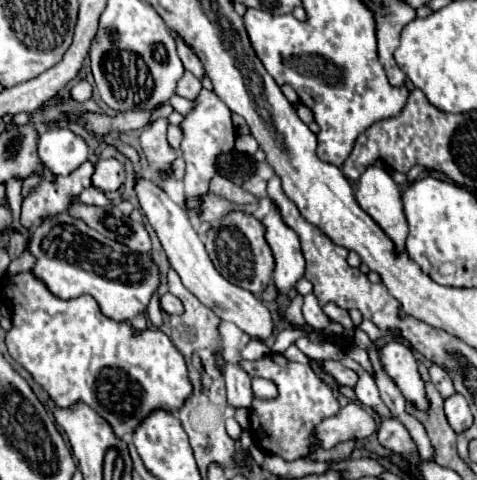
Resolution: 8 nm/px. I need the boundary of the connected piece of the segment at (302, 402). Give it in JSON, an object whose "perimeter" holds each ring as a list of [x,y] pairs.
{"perimeter":[[[268,353],[258,361],[240,361],[240,365],[252,375],[252,377],[264,377],[278,385],[278,399],[272,401],[252,401],[250,407],[250,431],[254,441],[266,449],[268,453],[280,455],[286,461],[294,461],[298,457],[310,457],[314,461],[332,461],[338,457],[350,455],[354,449],[354,441],[346,441],[336,445],[330,451],[318,449],[310,451],[310,443],[314,441],[314,427],[330,415],[338,413],[338,399],[334,397],[332,389],[318,377],[318,373],[310,365],[300,365],[288,361],[284,355]]]}

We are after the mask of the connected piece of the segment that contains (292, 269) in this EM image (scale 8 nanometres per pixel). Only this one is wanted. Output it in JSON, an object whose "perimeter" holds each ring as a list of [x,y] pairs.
{"perimeter":[[[274,205],[272,211],[262,219],[262,223],[266,227],[266,241],[276,259],[274,287],[280,295],[286,295],[304,277],[306,261],[300,251],[300,241],[296,233],[282,221]]]}

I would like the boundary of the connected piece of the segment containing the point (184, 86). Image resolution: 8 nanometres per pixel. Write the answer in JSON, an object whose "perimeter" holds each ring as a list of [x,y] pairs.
{"perimeter":[[[186,71],[186,73],[184,73],[184,77],[178,81],[176,93],[178,93],[178,95],[182,95],[182,97],[186,97],[186,99],[192,99],[192,97],[196,97],[196,93],[198,93],[200,89],[202,89],[200,79],[198,79],[196,75],[192,75],[190,71]]]}

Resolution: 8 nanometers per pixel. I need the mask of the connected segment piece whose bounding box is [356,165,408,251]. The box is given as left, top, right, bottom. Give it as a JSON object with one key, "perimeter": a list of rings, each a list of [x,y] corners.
{"perimeter":[[[368,165],[356,181],[356,201],[396,243],[396,249],[402,251],[408,225],[402,211],[400,189],[392,177],[384,169]]]}

